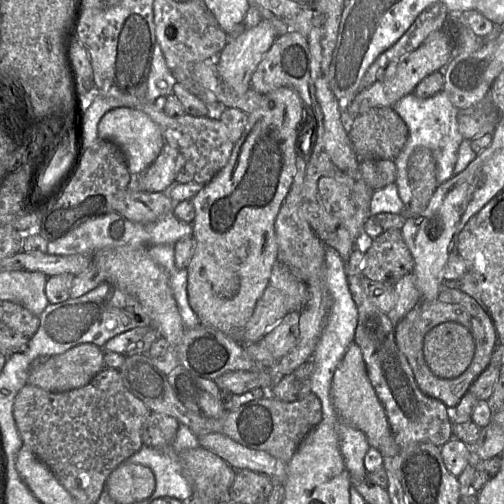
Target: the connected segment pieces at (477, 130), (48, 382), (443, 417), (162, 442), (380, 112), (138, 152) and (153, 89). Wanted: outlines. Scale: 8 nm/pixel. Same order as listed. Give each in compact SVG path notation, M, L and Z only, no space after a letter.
M487 95L478 104L459 110L460 133L464 139L471 141L478 136L493 134L502 115L490 96Z
M79 344L62 354L34 360L28 383L50 392L66 392L87 385L105 367L103 348Z
M348 274L347 279L358 311L353 342L361 348L368 378L385 409L396 443L400 449L416 443L442 447L453 437L452 410L440 400L424 394L417 385L406 357L398 348L395 323L391 315L382 312L370 300L364 277Z
M151 412L142 427L143 444L159 450L167 448L174 442L179 425L174 417Z
M375 106L361 111L352 121L349 137L360 158L392 160L403 150L409 131L393 108Z
M118 107L105 113L98 124L98 136L100 140L115 143L122 150L131 175L146 170L165 145L160 127L145 112L130 107Z
M156 40L148 77L146 100L154 103L157 98L172 94L176 83L177 80L169 70L162 49Z

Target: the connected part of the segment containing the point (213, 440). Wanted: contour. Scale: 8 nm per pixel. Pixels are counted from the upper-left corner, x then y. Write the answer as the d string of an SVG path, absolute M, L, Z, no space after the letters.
M220 433L197 437L200 446L214 452L236 470L264 473L275 483L282 483L285 479L287 463L265 451L247 447Z

